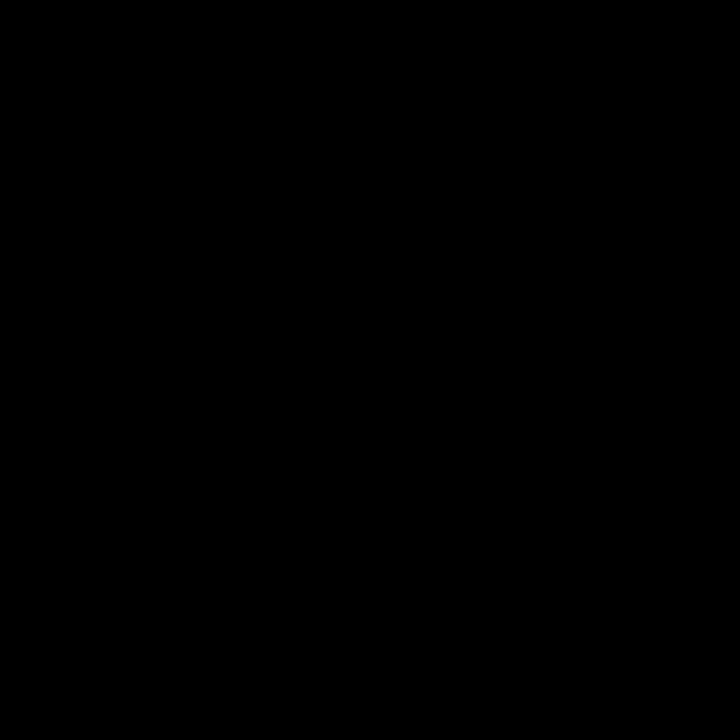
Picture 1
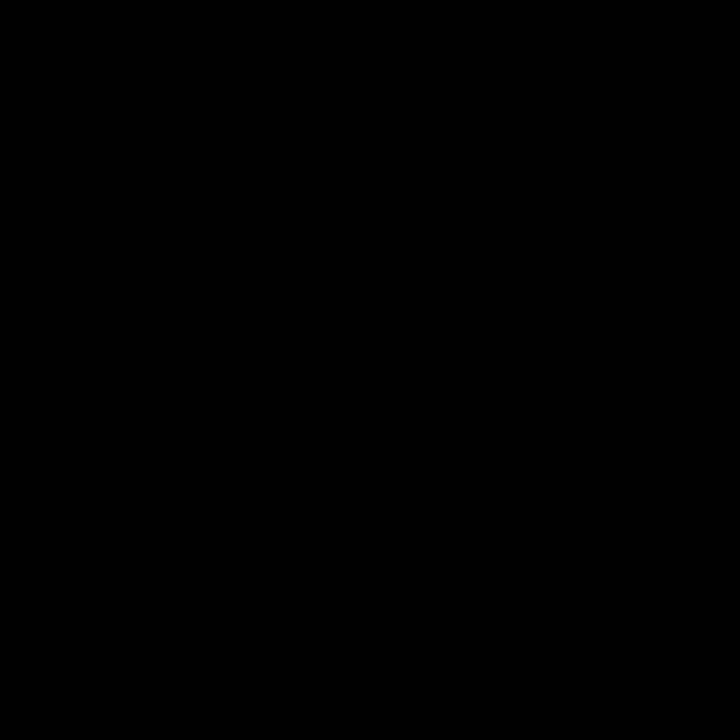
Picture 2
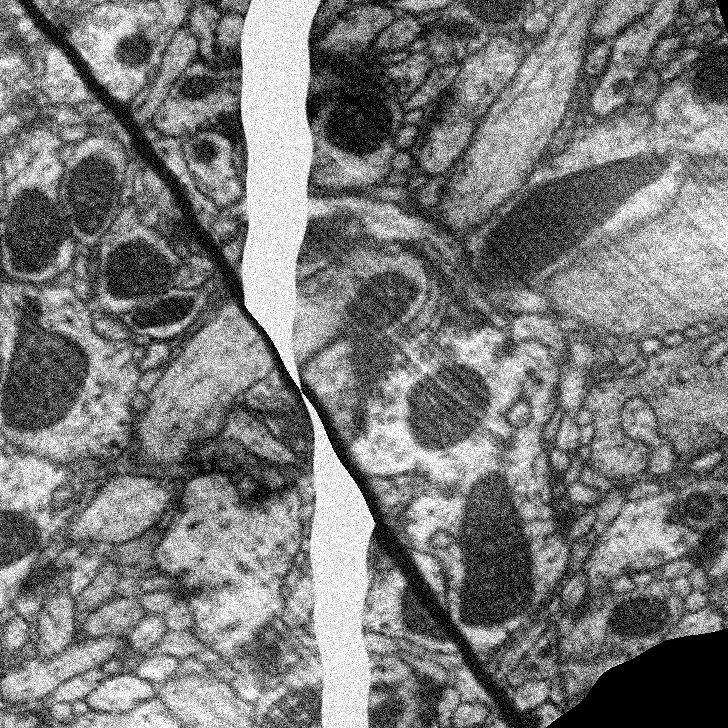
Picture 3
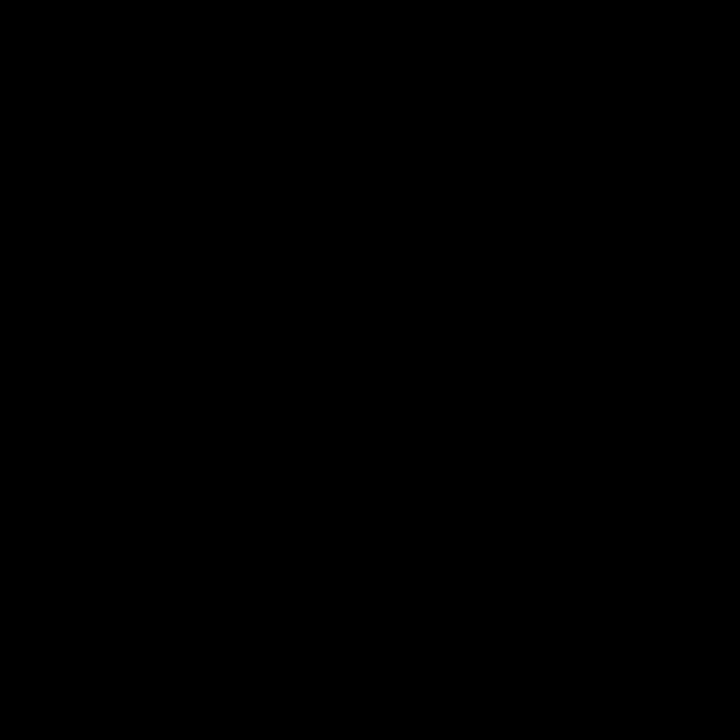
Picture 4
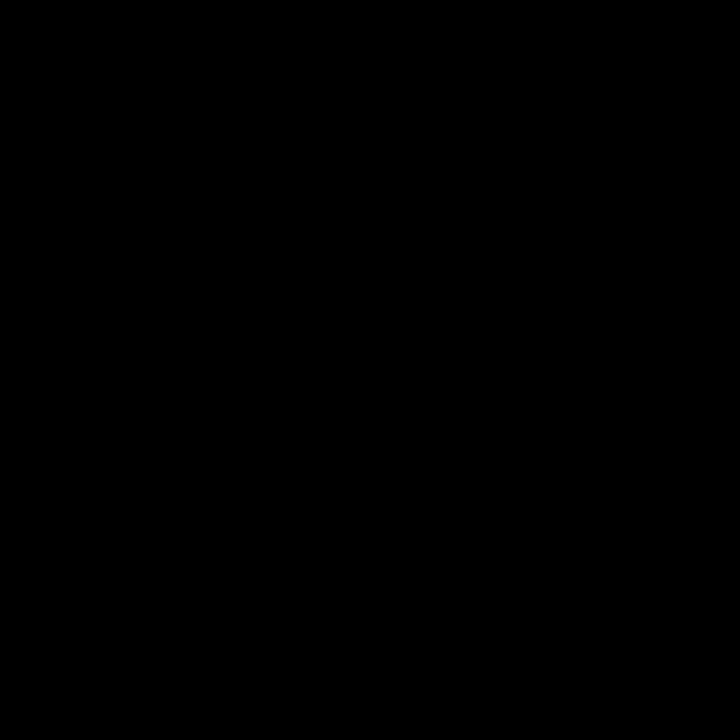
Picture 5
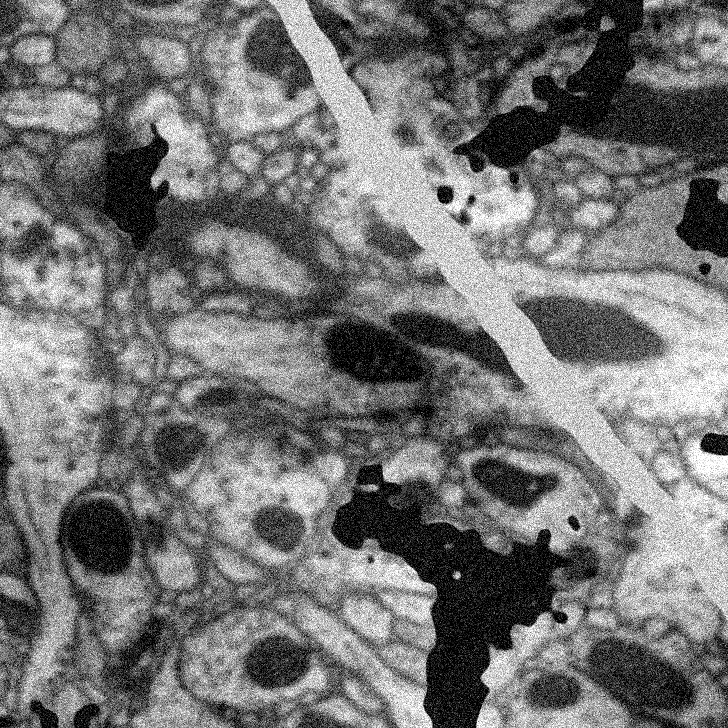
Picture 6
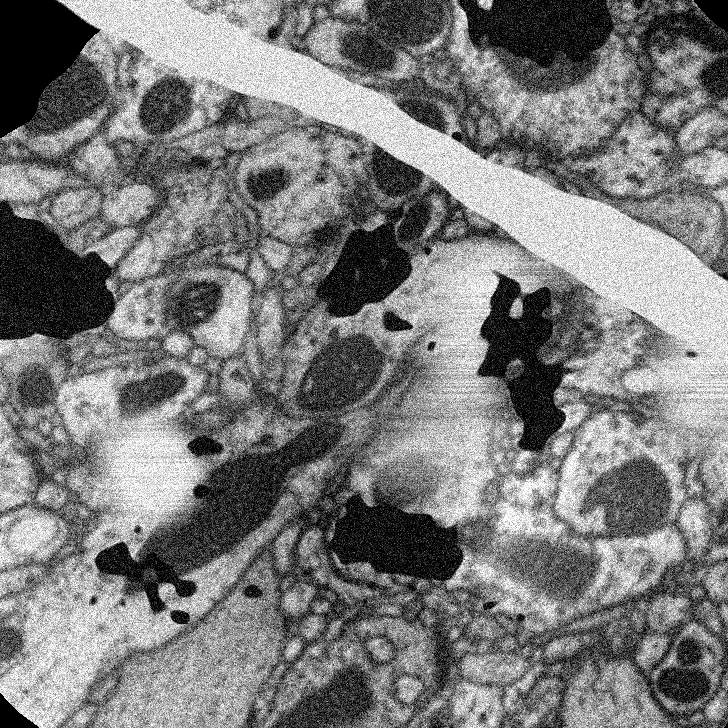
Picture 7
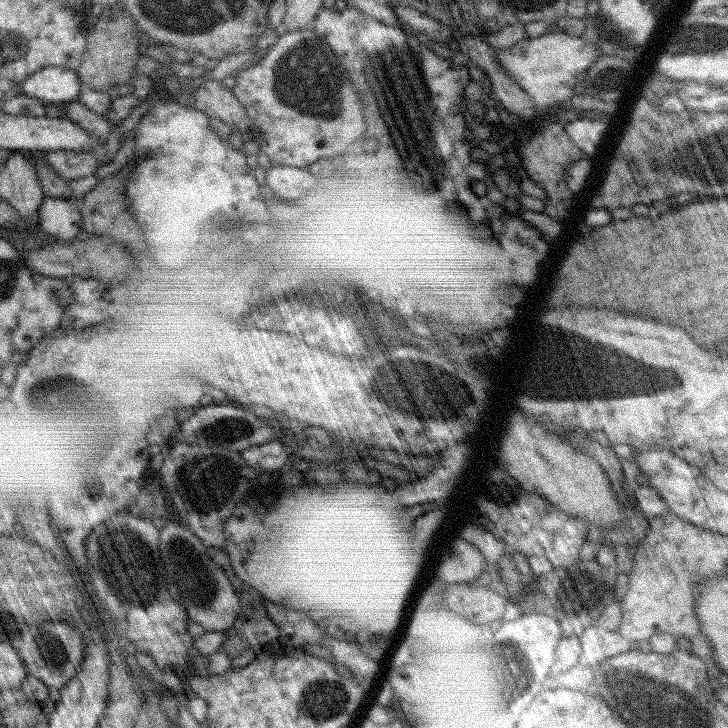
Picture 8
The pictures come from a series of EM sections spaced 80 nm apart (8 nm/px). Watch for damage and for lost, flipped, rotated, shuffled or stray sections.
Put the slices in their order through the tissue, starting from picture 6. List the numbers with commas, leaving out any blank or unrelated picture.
6, 7, 8, 3

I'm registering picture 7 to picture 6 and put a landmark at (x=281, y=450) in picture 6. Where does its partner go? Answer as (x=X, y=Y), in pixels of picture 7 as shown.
(x=328, y=231)

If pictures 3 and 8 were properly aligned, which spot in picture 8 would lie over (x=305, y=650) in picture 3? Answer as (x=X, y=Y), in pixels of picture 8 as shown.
(x=212, y=63)

